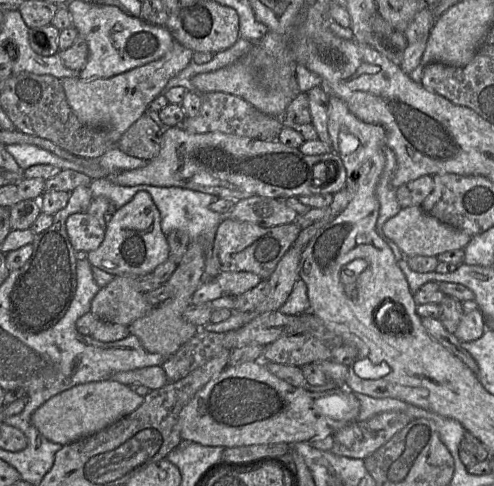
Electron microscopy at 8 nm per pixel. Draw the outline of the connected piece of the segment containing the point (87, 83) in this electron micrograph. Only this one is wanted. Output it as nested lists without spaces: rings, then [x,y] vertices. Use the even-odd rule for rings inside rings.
[[[174,40],[170,50],[160,59],[149,62],[143,66],[139,66],[123,73],[117,74],[110,78],[100,78],[95,80],[84,80],[79,77],[68,77],[60,79],[69,106],[84,125],[109,129],[115,131],[119,135],[122,134],[142,115],[147,113],[150,103],[161,94],[167,82],[183,70],[192,61],[194,52]]]

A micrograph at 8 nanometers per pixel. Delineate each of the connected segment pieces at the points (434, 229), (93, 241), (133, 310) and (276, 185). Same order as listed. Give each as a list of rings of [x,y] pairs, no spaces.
[[[421,206],[402,208],[397,215],[388,219],[383,226],[384,234],[393,240],[408,256],[437,256],[443,252],[464,249],[471,235],[445,224],[426,213]]]
[[[87,212],[70,215],[66,220],[66,231],[75,251],[94,251],[105,237],[104,229]]]
[[[115,276],[95,295],[90,312],[99,320],[128,327],[146,315],[154,306],[135,288],[135,280],[133,276]]]
[[[171,126],[163,130],[160,152],[147,165],[106,178],[120,186],[181,187],[238,201],[252,196],[286,199],[335,194],[345,188],[346,174],[343,161],[333,151],[305,155],[278,140],[259,140],[219,131],[188,133],[179,126]]]

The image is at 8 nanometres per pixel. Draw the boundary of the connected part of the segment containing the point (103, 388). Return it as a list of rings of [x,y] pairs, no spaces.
[[[112,379],[77,385],[40,406],[32,415],[32,425],[50,442],[67,445],[93,435],[136,410],[144,401],[128,385]]]

